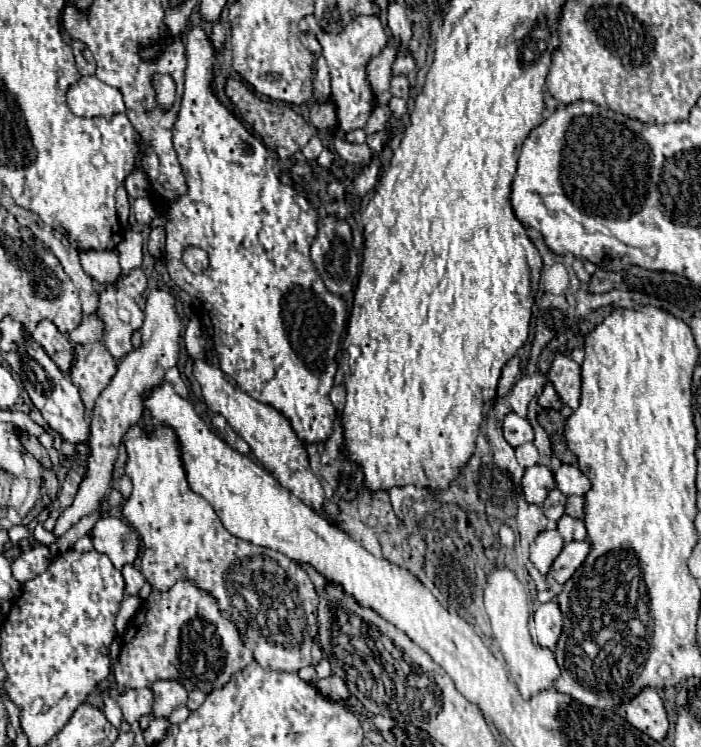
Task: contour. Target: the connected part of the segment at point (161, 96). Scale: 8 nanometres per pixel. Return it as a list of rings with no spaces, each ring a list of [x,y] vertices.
[[[156,74],[154,76],[154,88],[156,88],[156,98],[158,98],[158,102],[168,110],[170,106],[172,106],[172,102],[174,102],[174,80],[166,74]]]

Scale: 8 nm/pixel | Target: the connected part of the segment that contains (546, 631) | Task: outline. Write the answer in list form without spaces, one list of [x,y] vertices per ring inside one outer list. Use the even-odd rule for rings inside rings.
[[[546,602],[538,604],[534,610],[534,628],[530,630],[532,640],[542,646],[554,650],[558,636],[562,632],[562,614],[556,602]]]

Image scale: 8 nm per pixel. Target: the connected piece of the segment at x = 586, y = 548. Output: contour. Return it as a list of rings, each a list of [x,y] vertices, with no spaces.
[[[588,540],[564,544],[564,548],[558,554],[558,558],[554,560],[548,576],[552,576],[552,580],[556,580],[558,584],[564,584],[580,568],[580,564],[588,556],[588,552],[590,552],[590,542]]]

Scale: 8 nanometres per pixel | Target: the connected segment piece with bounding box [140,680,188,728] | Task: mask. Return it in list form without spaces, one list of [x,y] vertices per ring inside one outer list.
[[[160,680],[152,686],[154,692],[154,710],[150,716],[144,716],[140,720],[140,726],[146,728],[150,718],[168,718],[172,714],[172,710],[176,710],[178,706],[186,704],[186,690],[182,684],[178,682],[170,682],[170,680]]]

